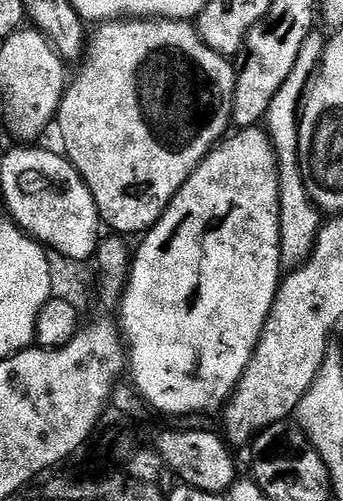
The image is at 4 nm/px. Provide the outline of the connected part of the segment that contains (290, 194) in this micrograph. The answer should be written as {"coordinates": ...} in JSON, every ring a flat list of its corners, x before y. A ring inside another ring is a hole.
{"coordinates":[[318,30,310,32,302,43,302,49,294,63,294,69,284,85,274,95,272,103,264,118,264,125,271,137,276,151,277,163,280,169,279,177,279,221,280,221,280,264,283,270,295,270,312,255,313,245,316,243,320,228,319,210,305,191,304,179,301,176,297,141,299,137,299,112,302,100,313,75,317,72,323,51,326,46,326,37]]}

